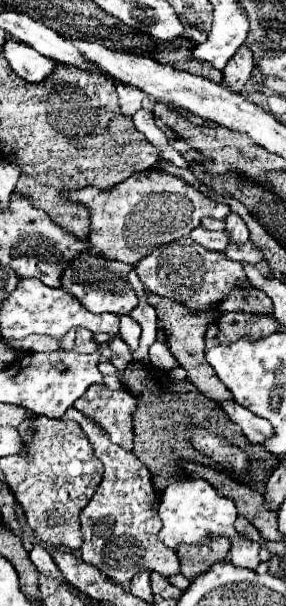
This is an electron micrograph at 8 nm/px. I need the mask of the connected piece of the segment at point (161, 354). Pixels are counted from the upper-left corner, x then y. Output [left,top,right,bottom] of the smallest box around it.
[149,341,179,371]

